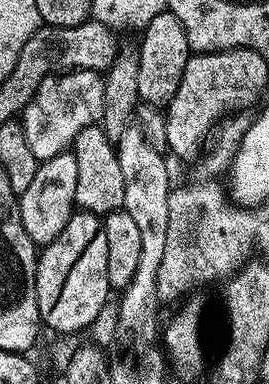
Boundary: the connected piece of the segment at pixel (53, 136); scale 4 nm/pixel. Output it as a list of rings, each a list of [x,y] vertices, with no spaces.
[[[72,69],[68,73],[48,76],[40,83],[36,95],[20,115],[24,135],[28,135],[28,147],[32,147],[32,155],[36,155],[39,163],[67,152],[84,127],[101,122],[104,111],[102,79],[99,70]]]

